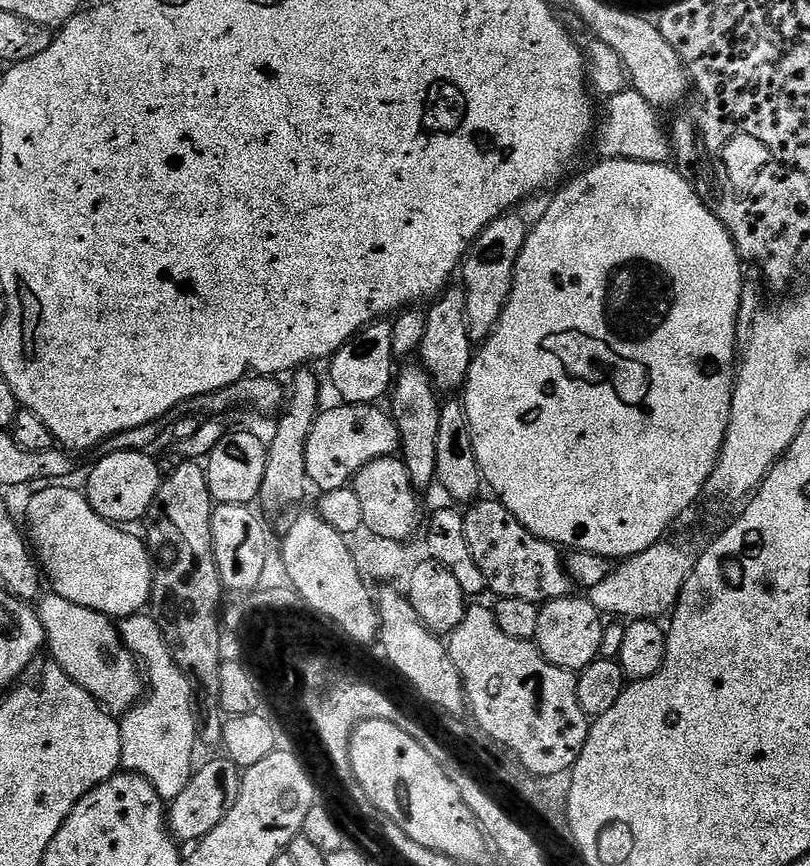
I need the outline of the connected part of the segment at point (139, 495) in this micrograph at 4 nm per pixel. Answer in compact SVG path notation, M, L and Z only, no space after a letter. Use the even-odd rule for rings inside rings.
M144 450L131 452L109 451L92 468L88 476L86 495L92 509L109 524L132 526L135 520L143 521L154 502L154 494L158 494L162 479L157 457Z

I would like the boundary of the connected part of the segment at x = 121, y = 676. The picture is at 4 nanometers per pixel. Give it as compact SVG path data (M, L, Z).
M44 594L39 597L38 611L44 627L44 638L51 659L82 690L86 690L99 704L113 714L123 714L141 699L142 668L131 650L120 642L120 631L113 617L104 616L100 612L90 610L86 606L78 606L74 602L66 602L66 598L55 594Z

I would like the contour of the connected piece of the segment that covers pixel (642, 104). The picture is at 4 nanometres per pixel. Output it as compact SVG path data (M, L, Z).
M629 88L622 94L609 97L606 114L597 125L596 139L603 159L667 163L671 159L671 139L658 120L659 113L646 98Z

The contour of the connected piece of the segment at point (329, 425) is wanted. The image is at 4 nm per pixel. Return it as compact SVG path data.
M341 403L340 408L325 407L316 417L314 426L306 438L306 470L309 481L320 487L321 493L347 488L355 481L356 476L370 462L378 458L396 456L400 450L400 431L396 429L396 421L387 411L376 404L347 404Z

